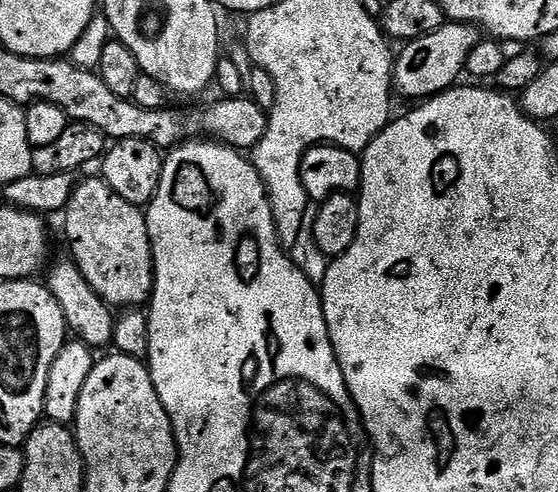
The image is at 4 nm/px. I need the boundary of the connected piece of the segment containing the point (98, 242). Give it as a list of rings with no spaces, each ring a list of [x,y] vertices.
[[[101,176],[79,180],[64,210],[69,256],[88,279],[88,287],[115,310],[142,307],[154,291],[154,256],[146,226],[145,212],[128,203],[108,187]]]

